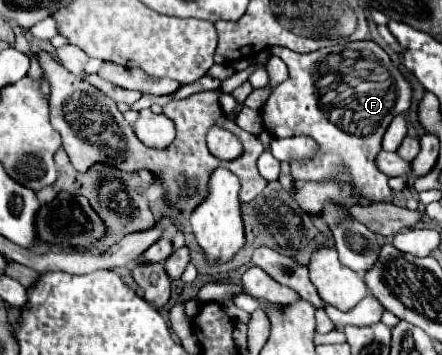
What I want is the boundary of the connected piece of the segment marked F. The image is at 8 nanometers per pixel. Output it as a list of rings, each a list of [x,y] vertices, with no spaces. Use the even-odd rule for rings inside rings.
[[[371,40],[335,44],[311,54],[299,54],[289,48],[275,46],[273,54],[287,64],[289,78],[273,90],[261,108],[265,130],[275,138],[305,134],[315,138],[321,146],[313,160],[290,162],[293,178],[337,180],[343,172],[347,172],[351,188],[355,188],[361,196],[367,196],[367,200],[385,202],[387,196],[393,196],[387,176],[375,166],[375,156],[381,150],[381,138],[393,116],[411,106],[411,86],[391,64],[389,56]],[[321,78],[327,78],[327,82],[319,84]]]

